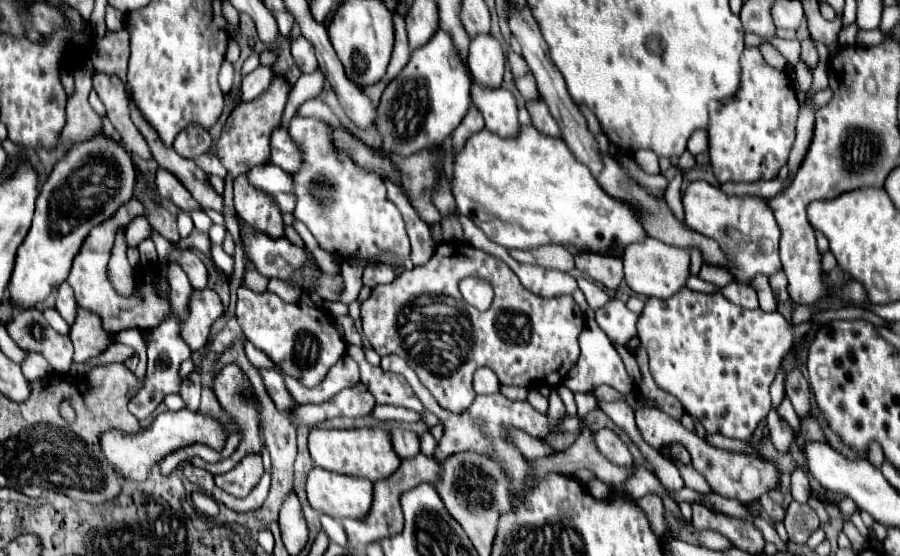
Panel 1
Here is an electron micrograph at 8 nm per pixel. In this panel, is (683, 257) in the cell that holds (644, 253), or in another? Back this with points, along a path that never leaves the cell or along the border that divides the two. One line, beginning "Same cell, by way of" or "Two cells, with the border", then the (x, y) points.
Same cell, by way of (663, 252)

